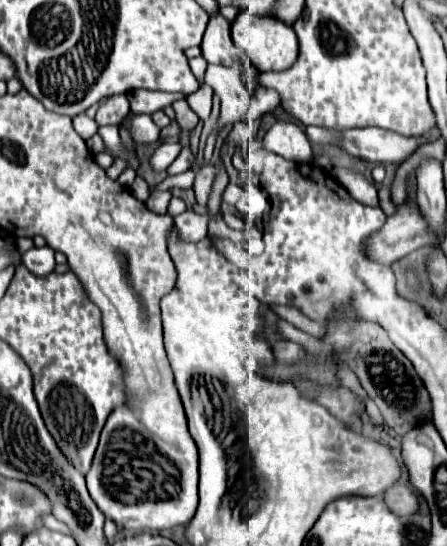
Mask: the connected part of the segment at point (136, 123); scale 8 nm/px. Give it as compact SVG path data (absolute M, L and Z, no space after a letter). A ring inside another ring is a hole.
M146 114L132 116L124 126L130 132L130 138L134 144L152 144L160 136L160 128Z

